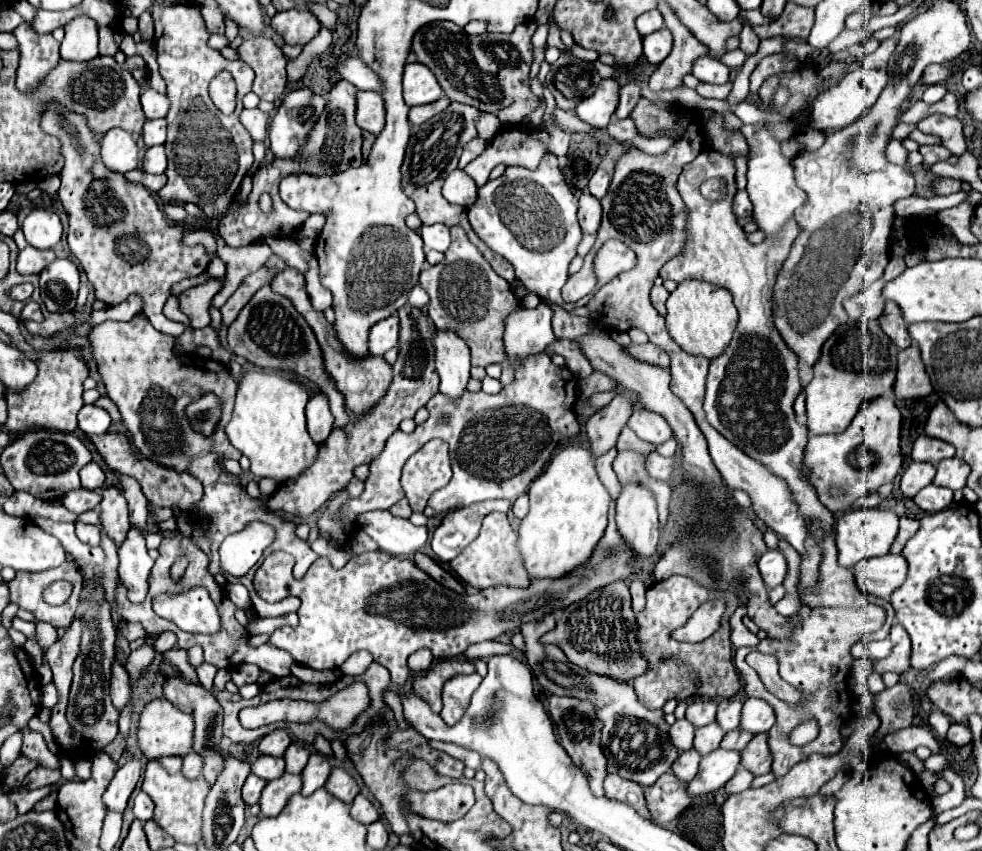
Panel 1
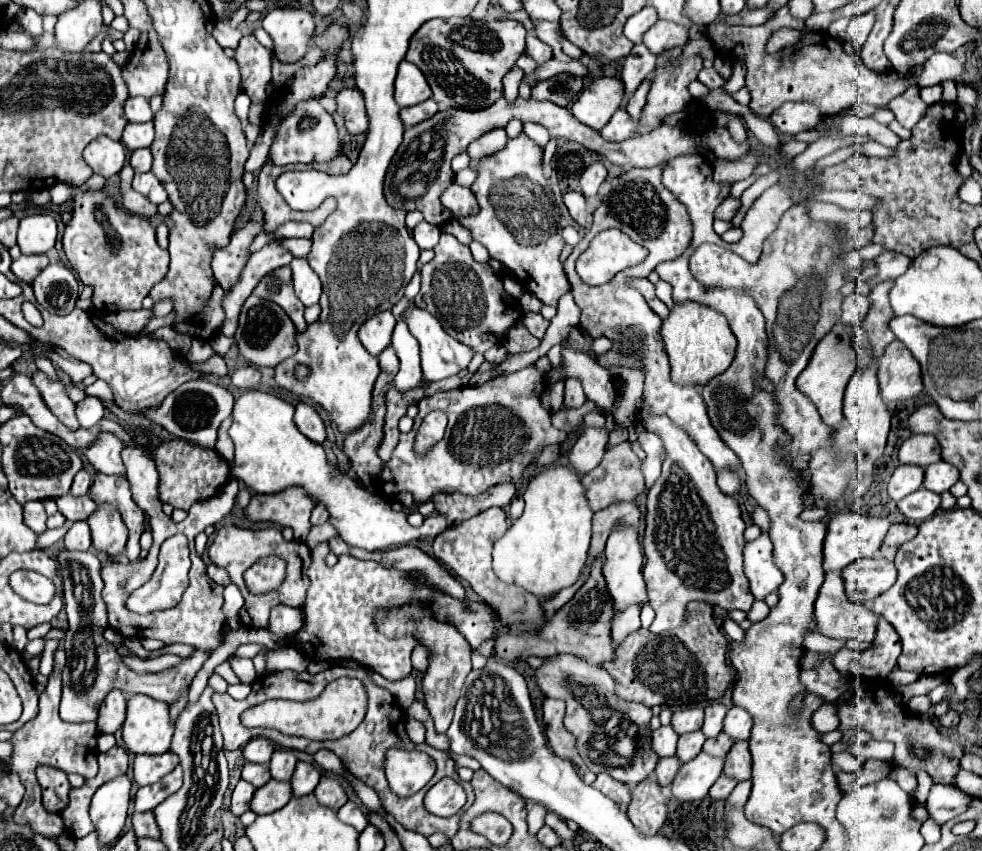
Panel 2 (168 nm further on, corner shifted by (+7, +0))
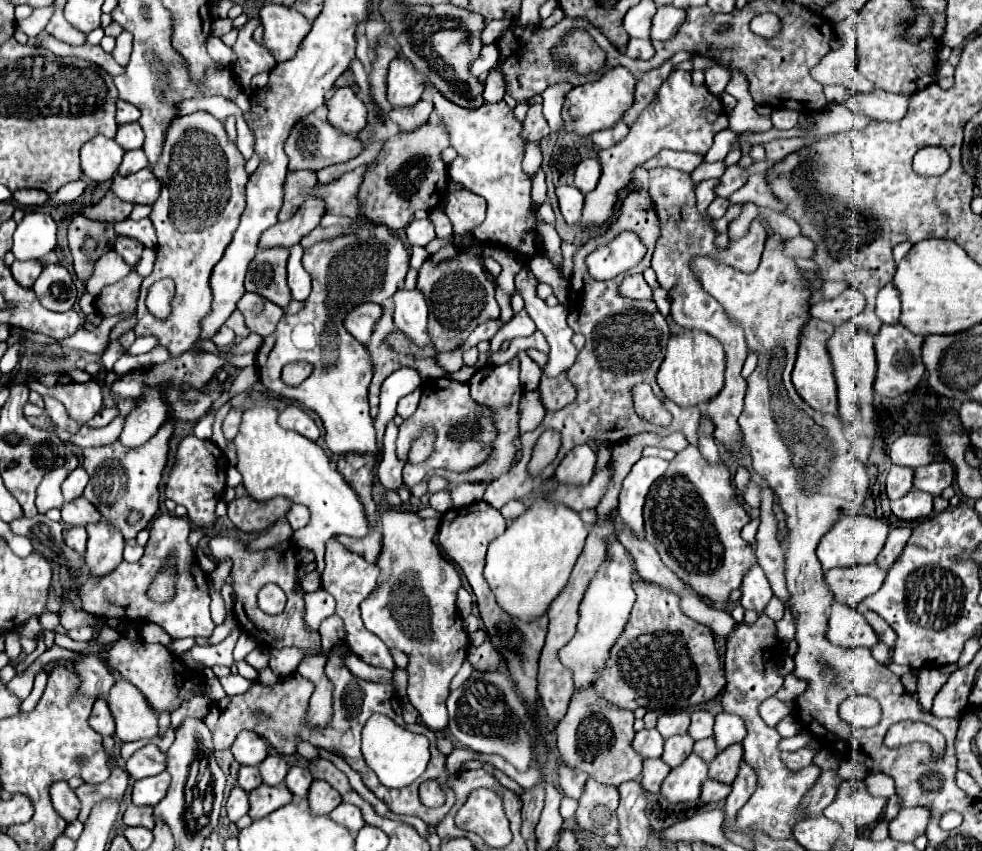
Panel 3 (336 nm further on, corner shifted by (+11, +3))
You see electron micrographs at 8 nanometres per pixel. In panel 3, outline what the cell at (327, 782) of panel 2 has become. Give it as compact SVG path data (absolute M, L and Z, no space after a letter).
M312 781L310 793L308 793L308 805L312 815L326 815L332 809L336 809L342 803L340 793L330 787L326 781Z

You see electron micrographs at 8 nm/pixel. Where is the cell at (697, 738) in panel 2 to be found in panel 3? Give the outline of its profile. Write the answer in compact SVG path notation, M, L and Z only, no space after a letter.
M674 735L674 737L668 737L666 743L664 743L664 753L662 753L662 761L668 765L668 767L678 767L690 753L692 753L692 737L688 735Z

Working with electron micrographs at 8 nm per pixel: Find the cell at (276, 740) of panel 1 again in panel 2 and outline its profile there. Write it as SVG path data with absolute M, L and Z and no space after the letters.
M256 738L256 740L250 740L246 746L244 746L244 758L248 762L256 762L256 764L268 764L272 754L276 750L276 744L268 738Z

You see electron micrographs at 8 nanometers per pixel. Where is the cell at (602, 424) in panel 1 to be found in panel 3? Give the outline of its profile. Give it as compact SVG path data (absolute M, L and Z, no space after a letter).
M578 445L572 449L556 469L556 481L560 485L586 485L594 475L596 453L590 445Z

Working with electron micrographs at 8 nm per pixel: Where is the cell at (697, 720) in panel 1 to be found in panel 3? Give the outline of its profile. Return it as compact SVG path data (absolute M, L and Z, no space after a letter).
M680 711L680 713L666 713L658 717L656 729L664 739L668 739L672 735L684 735L688 731L688 725L690 725L690 713Z

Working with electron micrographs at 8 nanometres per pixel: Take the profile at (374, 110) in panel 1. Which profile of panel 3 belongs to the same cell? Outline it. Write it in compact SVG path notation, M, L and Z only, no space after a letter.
M350 87L336 89L334 97L328 99L328 121L332 127L346 135L356 135L364 129L368 121L366 105L356 97Z

